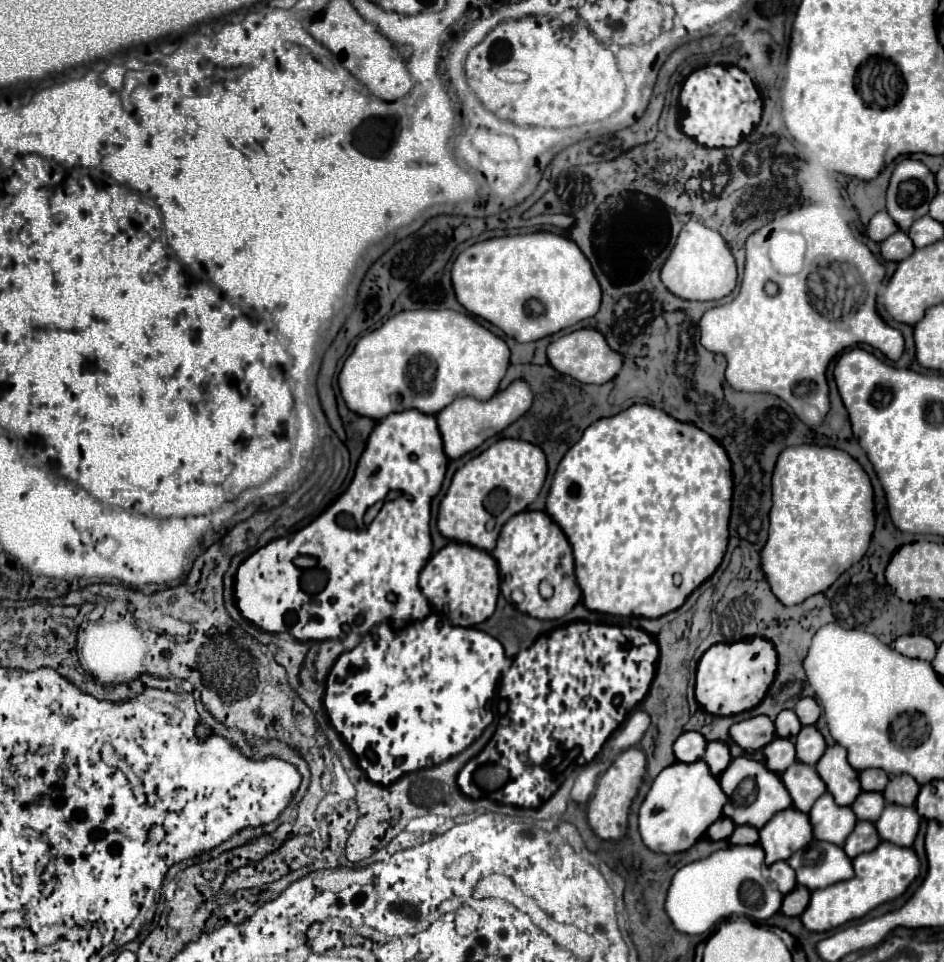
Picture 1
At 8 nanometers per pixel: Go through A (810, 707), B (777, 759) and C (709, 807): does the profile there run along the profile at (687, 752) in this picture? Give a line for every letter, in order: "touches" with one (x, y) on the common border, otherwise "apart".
A: apart
B: apart
C: touches (689, 762)

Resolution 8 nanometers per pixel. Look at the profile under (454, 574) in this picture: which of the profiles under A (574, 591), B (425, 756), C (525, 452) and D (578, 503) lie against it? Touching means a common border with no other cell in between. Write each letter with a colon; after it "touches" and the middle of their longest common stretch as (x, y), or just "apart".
A: touches (498, 571)
B: touches (450, 620)
C: touches (470, 544)
D: apart

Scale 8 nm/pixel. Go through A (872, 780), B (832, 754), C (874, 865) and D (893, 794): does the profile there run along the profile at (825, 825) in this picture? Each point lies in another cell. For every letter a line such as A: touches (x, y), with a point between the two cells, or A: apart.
A: apart
B: touches (836, 800)
C: apart
D: apart

